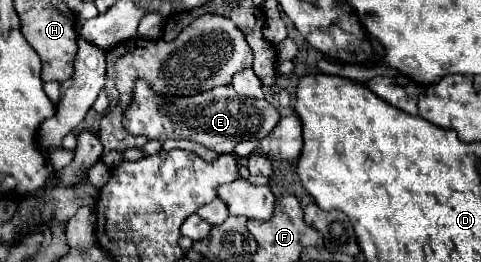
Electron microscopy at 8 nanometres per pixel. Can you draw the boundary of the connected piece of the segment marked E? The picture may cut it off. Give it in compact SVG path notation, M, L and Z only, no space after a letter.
M136 82L134 104L124 114L124 126L134 136L146 136L150 140L194 140L210 150L216 150L218 154L232 152L242 140L260 140L268 136L278 120L280 112L276 106L266 100L240 96L232 90L232 86L206 90L204 94L188 98L160 98L160 94L152 94L144 82Z

